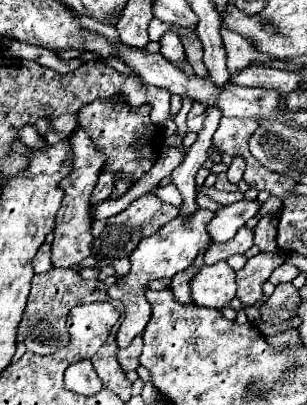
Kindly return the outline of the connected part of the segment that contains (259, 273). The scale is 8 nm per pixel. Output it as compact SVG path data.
M278 251L270 253L258 253L256 257L248 259L244 269L236 273L236 283L238 283L238 299L242 301L244 309L252 307L254 303L262 301L262 285L268 281L270 273L286 261L287 254Z

